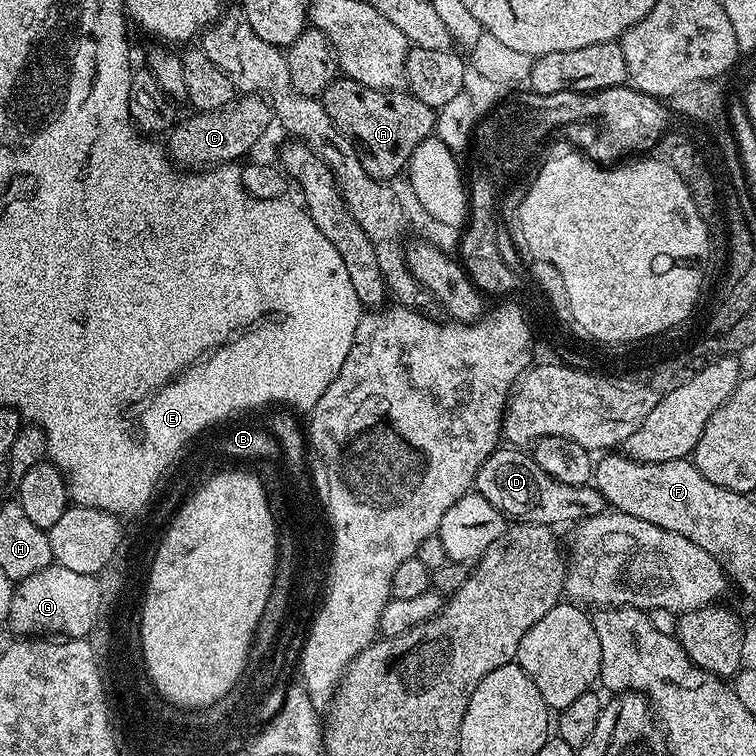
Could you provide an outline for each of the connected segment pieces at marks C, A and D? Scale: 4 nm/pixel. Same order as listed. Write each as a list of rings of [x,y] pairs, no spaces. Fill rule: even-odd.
[[[240,94],[218,110],[196,112],[189,120],[183,120],[167,133],[166,151],[173,165],[181,169],[207,170],[215,168],[217,164],[243,161],[243,156],[259,142],[260,135],[267,130],[268,123],[273,123],[274,113],[271,104],[263,96]]]
[[[337,78],[333,84],[326,86],[322,103],[326,114],[330,114],[330,122],[338,126],[340,133],[356,148],[358,158],[362,162],[362,170],[370,174],[370,178],[385,182],[395,181],[395,176],[405,171],[412,152],[423,140],[429,139],[436,131],[437,109],[426,106],[426,102],[418,102],[407,90],[374,90],[370,86],[362,86],[362,82],[354,82],[347,78]]]
[[[501,446],[486,458],[486,462],[482,462],[474,490],[486,498],[490,506],[499,508],[509,521],[522,524],[575,526],[606,508],[604,495],[591,483],[570,486],[566,482],[558,482],[558,478],[550,478],[550,474],[546,474],[546,470],[542,470],[527,451],[515,446]]]

